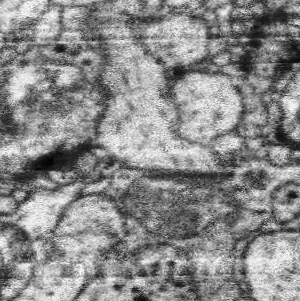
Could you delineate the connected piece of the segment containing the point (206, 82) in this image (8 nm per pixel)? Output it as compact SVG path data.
M191 70L184 72L180 77L174 78L176 81L172 83L172 101L176 104L178 123L176 126L177 134L190 140L192 143L202 144L212 150L212 141L223 133L232 131L238 123L240 123L244 108L242 96L237 90L235 79L227 74L208 73L206 71Z

